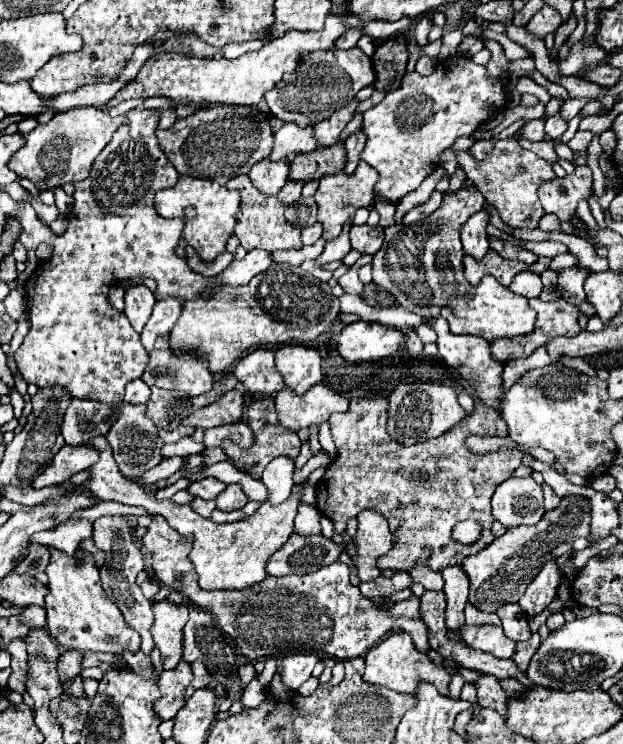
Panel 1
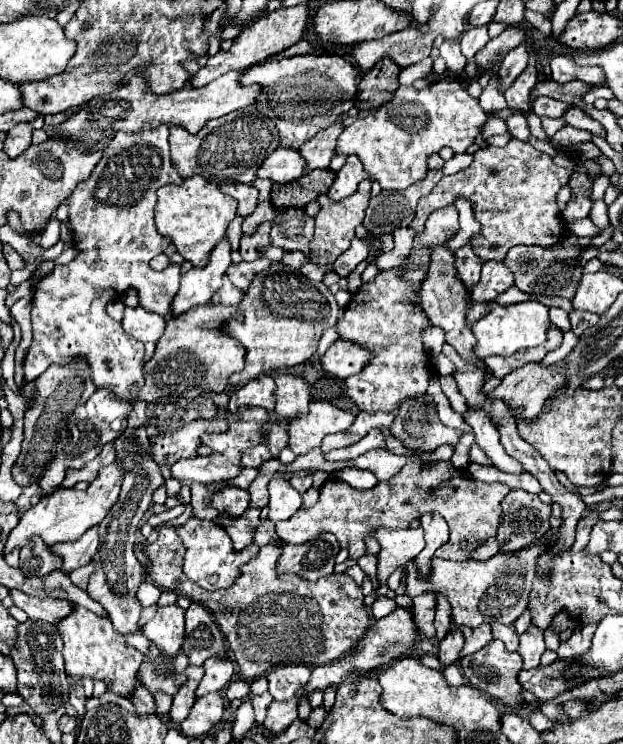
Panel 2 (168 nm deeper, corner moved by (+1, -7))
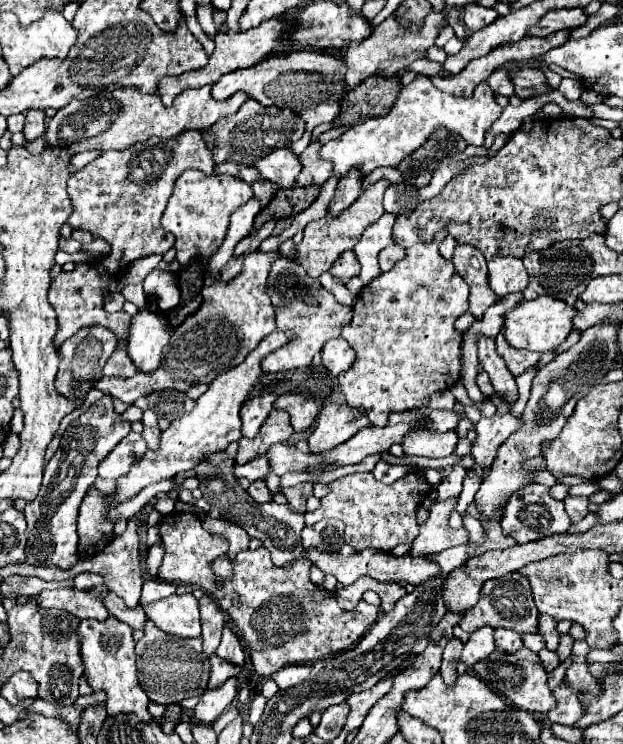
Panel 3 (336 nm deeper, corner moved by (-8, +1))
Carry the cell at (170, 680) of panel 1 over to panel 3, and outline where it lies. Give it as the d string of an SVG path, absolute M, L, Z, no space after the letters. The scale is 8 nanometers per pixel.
M210 655L210 681L208 681L208 687L220 687L224 685L224 681L228 681L230 677L236 677L242 673L242 667L238 665L232 665L224 659L220 659L218 655Z

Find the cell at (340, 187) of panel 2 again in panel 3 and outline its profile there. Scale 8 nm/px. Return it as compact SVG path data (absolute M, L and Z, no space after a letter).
M352 173L352 177L344 177L344 181L338 181L336 193L328 205L328 215L338 217L360 197L360 193L362 193L362 181L356 181L356 173Z

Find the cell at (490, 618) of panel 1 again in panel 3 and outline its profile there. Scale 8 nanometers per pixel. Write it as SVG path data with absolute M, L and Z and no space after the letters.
M480 629L470 635L470 641L464 645L460 661L466 667L474 667L478 661L486 659L494 651L494 641L492 641L492 629Z

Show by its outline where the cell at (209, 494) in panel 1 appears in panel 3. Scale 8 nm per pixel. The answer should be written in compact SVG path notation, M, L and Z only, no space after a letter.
M254 481L250 487L248 487L248 495L258 501L258 503L268 503L272 501L272 493L268 491L266 483L264 481Z

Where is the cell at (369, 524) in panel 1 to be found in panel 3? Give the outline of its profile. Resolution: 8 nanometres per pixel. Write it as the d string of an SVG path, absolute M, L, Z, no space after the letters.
M446 499L436 501L430 509L430 517L424 525L420 525L420 535L412 543L412 555L432 555L440 553L450 547L466 545L468 543L468 531L466 529L450 529L448 519L452 511L456 509L458 499Z

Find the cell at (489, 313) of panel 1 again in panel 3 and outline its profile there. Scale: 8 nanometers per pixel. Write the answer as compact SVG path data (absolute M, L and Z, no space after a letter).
M542 295L534 301L524 301L524 305L516 307L512 313L508 313L506 317L506 341L510 345L514 345L516 349L528 349L528 351L536 351L536 353L546 353L546 351L554 351L558 345L562 345L566 341L566 337L570 335L570 331L574 329L572 319L578 315L576 307L566 305L560 299Z

